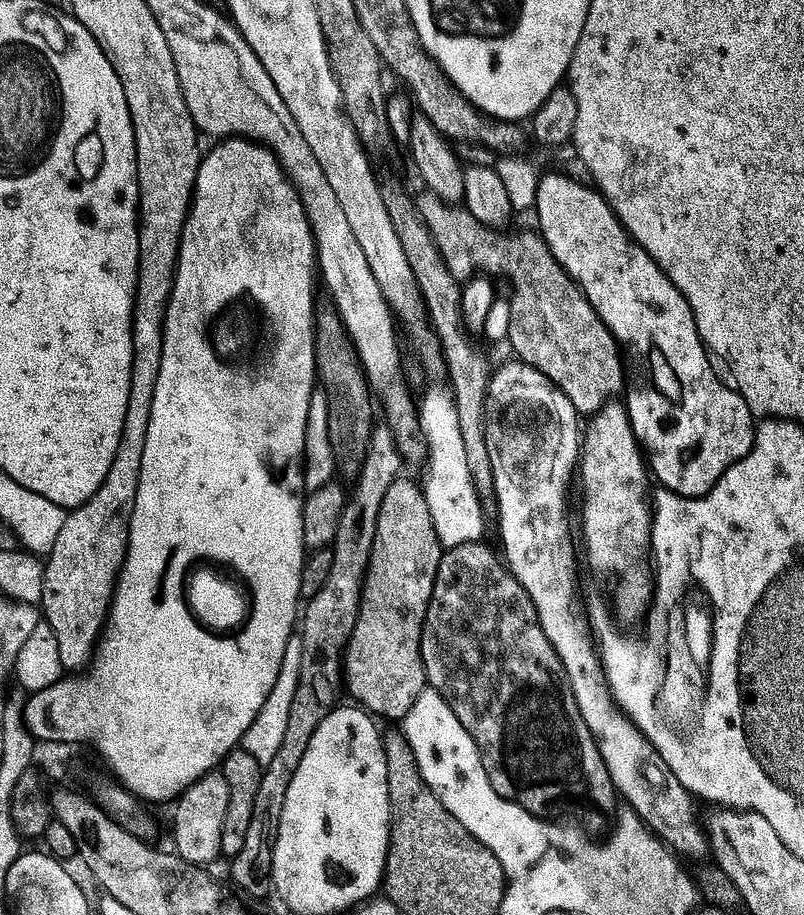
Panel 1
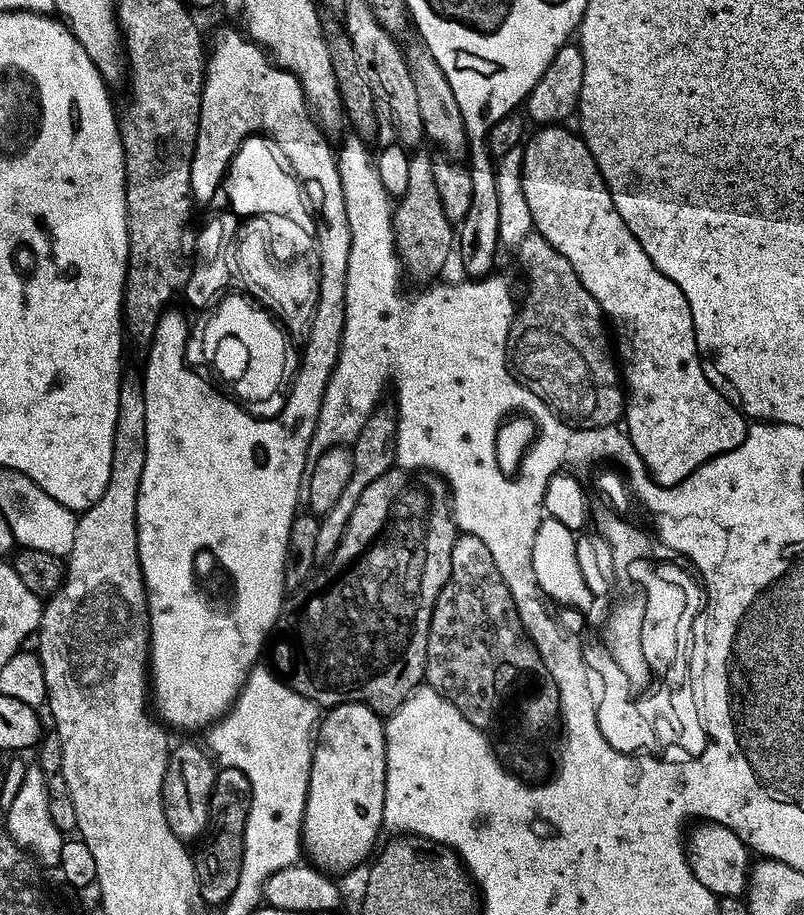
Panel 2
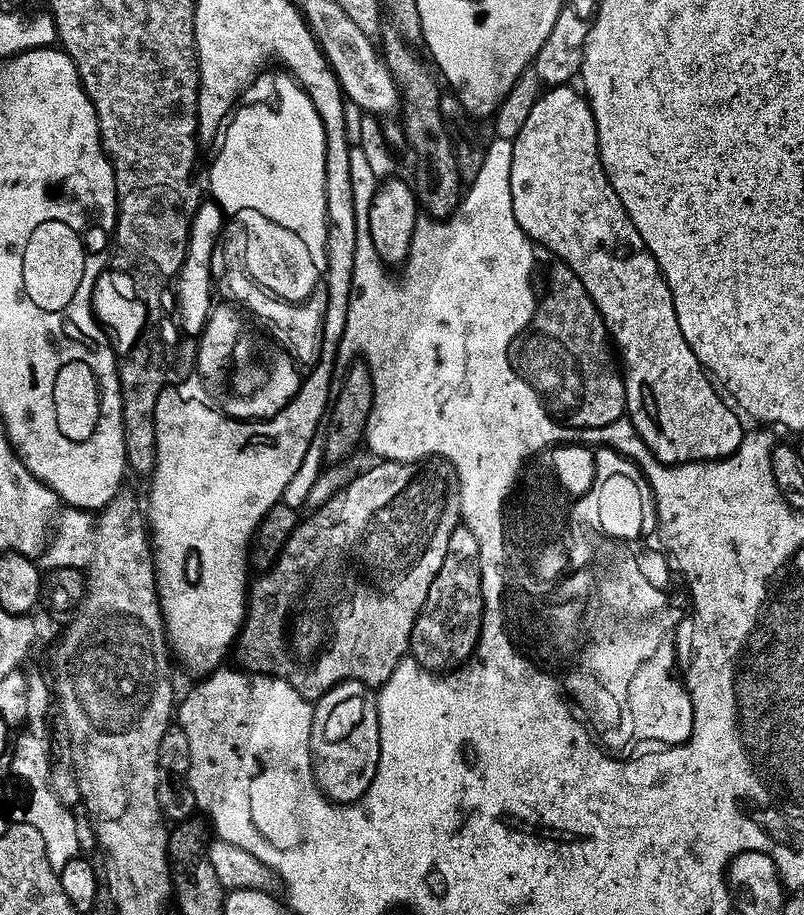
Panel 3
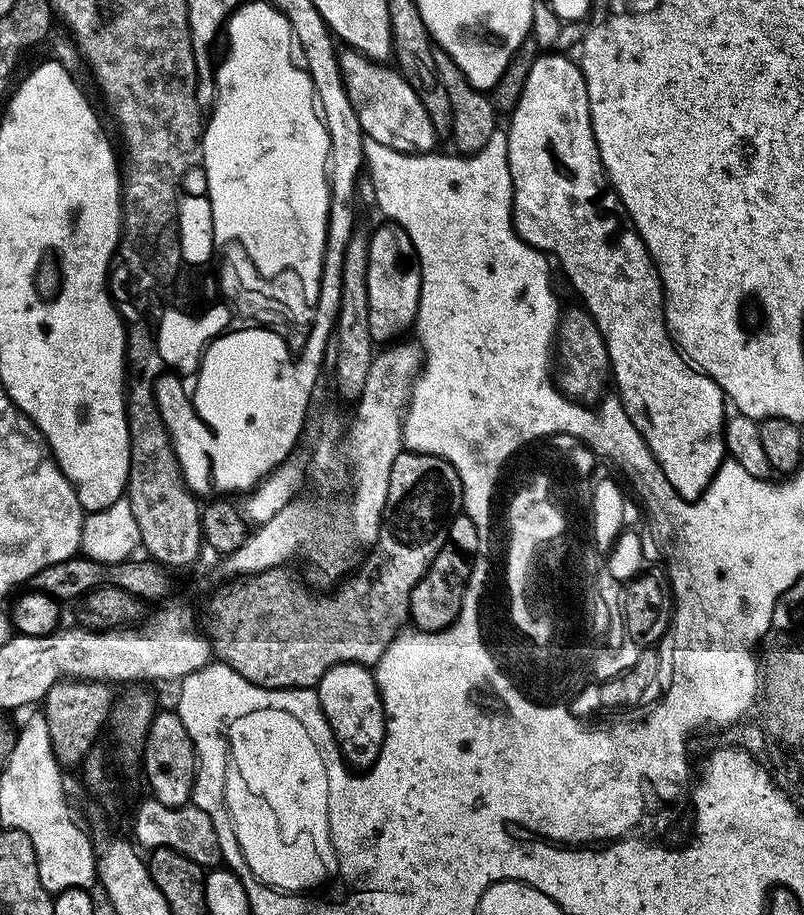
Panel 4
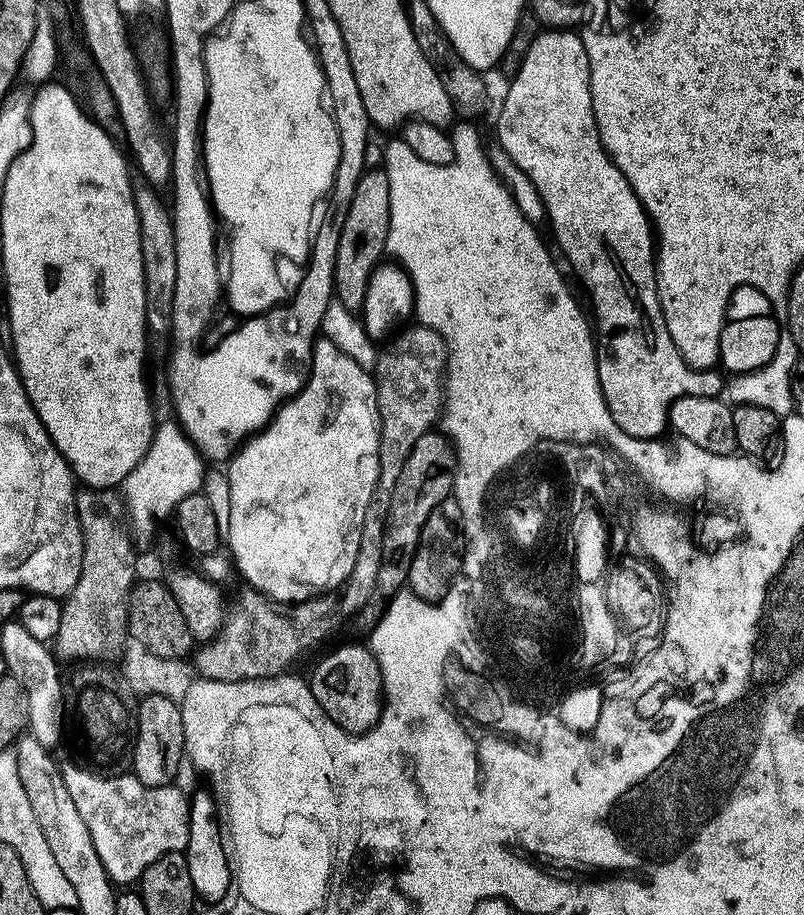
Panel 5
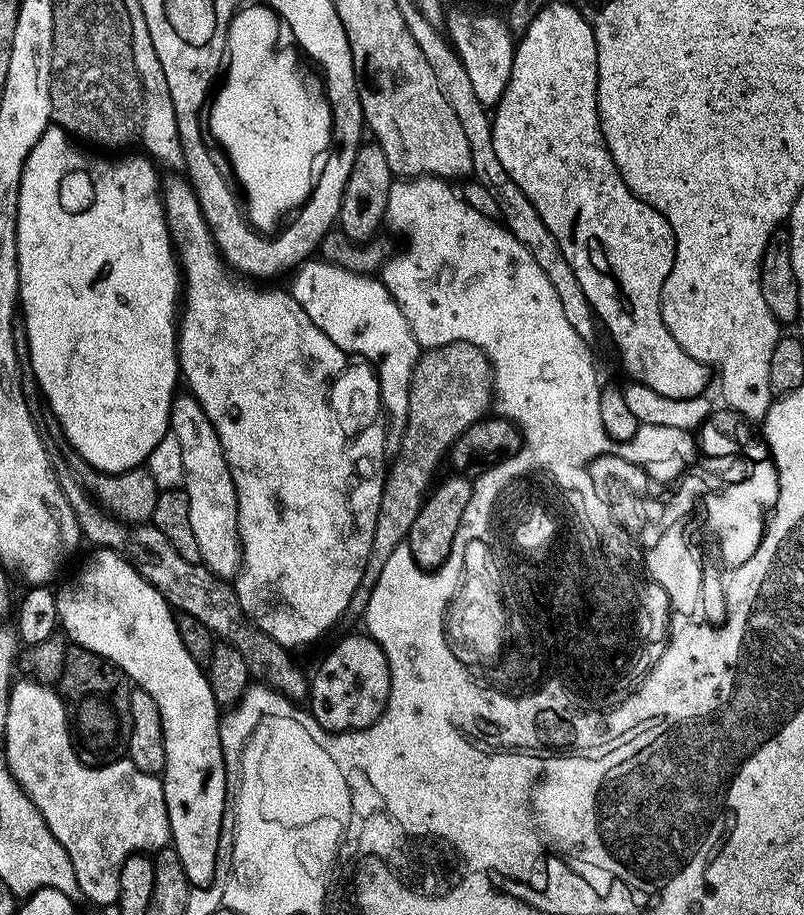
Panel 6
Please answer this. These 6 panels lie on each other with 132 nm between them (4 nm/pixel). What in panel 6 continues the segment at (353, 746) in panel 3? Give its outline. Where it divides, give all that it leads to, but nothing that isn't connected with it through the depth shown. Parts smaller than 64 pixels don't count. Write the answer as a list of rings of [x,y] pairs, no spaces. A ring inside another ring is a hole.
[[[367,634],[348,636],[310,680],[310,711],[327,732],[366,732],[380,721],[392,693],[392,671],[379,642]]]

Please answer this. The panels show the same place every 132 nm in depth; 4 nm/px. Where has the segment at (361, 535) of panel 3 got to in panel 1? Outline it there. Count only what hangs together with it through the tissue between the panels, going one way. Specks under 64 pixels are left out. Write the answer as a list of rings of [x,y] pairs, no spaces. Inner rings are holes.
[[[407,478],[396,480],[394,486],[386,490],[386,498],[382,498],[368,573],[364,576],[364,591],[360,593],[356,629],[342,657],[347,695],[349,692],[356,699],[353,701],[363,705],[373,717],[385,716],[388,720],[403,722],[428,687],[428,675],[422,662],[422,634],[445,551],[438,538],[424,488]]]

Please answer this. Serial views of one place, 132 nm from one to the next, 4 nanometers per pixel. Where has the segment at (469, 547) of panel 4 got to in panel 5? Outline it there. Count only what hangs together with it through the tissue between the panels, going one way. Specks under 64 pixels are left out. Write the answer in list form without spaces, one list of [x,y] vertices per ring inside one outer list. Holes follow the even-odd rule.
[[[454,498],[442,502],[438,510],[431,515],[431,520],[426,524],[426,530],[420,539],[420,545],[416,551],[414,562],[410,566],[407,587],[420,600],[427,604],[438,604],[446,599],[451,590],[460,579],[460,573],[464,570],[464,553],[466,551],[466,537],[464,535],[464,519],[462,518],[462,506]]]

